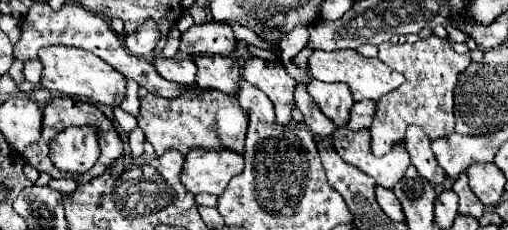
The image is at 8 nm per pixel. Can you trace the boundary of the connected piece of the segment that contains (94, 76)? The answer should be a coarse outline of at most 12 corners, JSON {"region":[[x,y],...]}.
{"region":[[41,48],[41,86],[119,106],[125,78],[91,52]]}

